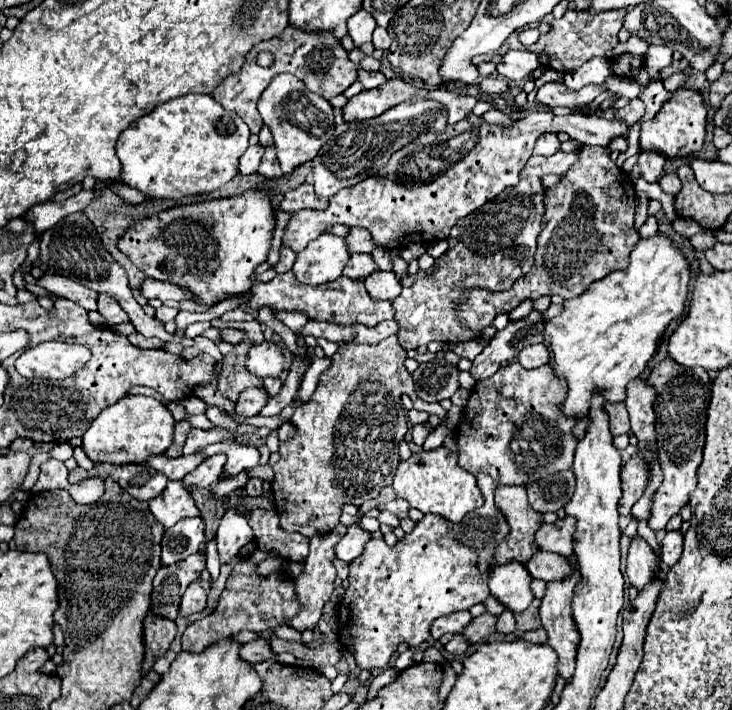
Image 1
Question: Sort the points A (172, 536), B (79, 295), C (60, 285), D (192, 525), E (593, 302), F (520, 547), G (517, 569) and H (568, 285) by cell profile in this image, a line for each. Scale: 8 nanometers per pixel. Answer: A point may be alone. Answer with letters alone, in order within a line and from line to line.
A D
B C
E
F
G
H

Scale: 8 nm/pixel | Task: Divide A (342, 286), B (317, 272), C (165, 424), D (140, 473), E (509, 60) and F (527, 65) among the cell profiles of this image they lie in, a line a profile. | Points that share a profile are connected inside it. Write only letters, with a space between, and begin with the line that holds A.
A
B
C
D
E F

